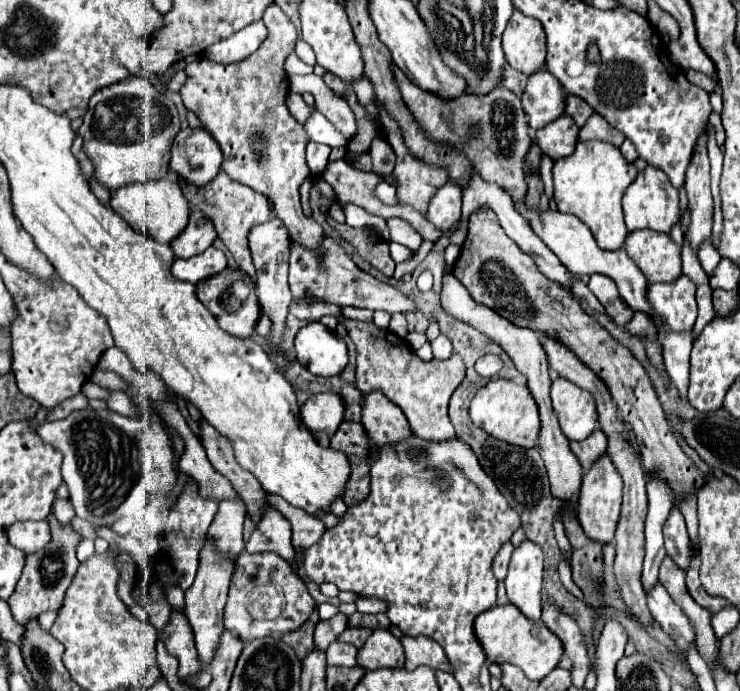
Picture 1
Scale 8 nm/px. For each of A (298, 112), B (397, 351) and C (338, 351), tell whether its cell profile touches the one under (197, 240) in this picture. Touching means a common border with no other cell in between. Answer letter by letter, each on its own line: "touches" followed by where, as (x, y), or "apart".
A: apart
B: apart
C: apart

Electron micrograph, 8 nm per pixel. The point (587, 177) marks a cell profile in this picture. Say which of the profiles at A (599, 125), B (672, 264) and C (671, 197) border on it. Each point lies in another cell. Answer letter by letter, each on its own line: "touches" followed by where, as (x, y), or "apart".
A: touches (600, 140)
B: touches (624, 239)
C: touches (621, 203)

